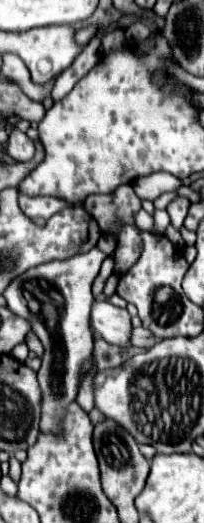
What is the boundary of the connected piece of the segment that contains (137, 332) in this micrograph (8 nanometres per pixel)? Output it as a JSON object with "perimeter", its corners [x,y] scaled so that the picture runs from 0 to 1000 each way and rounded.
{"perimeter":[[[662,625],[662,629],[642,633],[632,660],[730,667],[730,663],[740,663],[740,660],[760,660],[760,656],[770,656],[770,648],[760,648],[760,644],[740,644],[740,637],[721,637],[721,629],[701,629],[701,625]]]}

